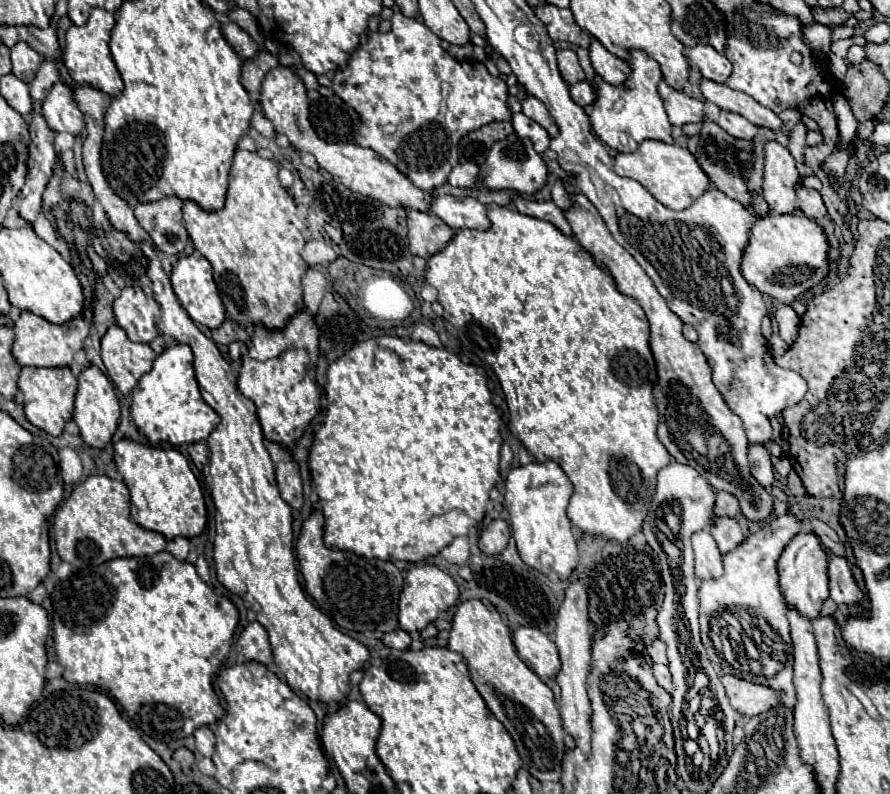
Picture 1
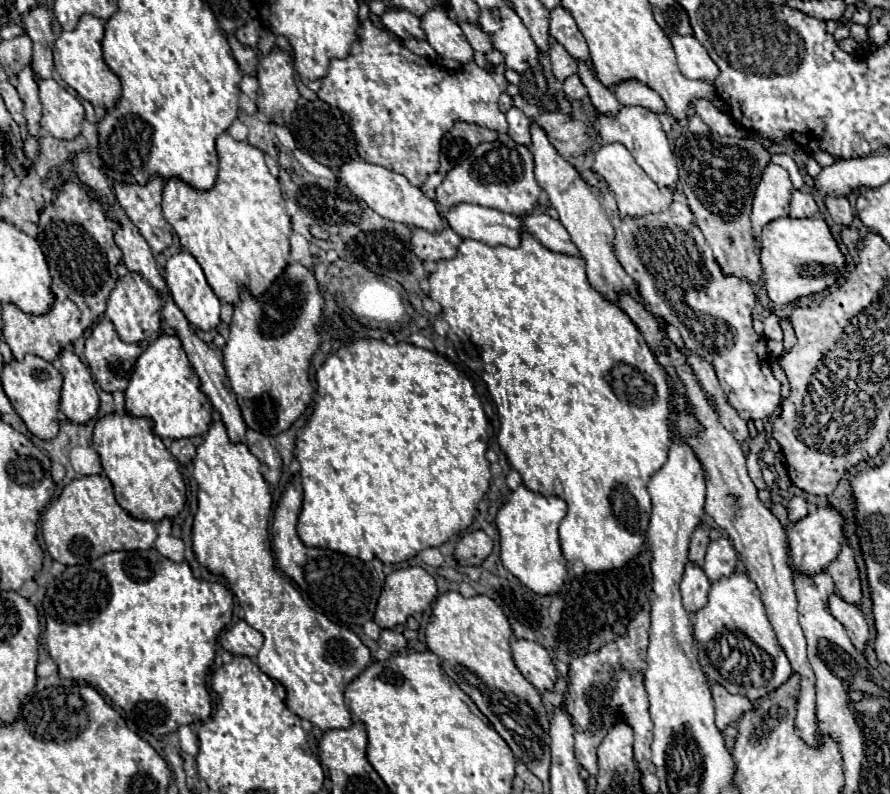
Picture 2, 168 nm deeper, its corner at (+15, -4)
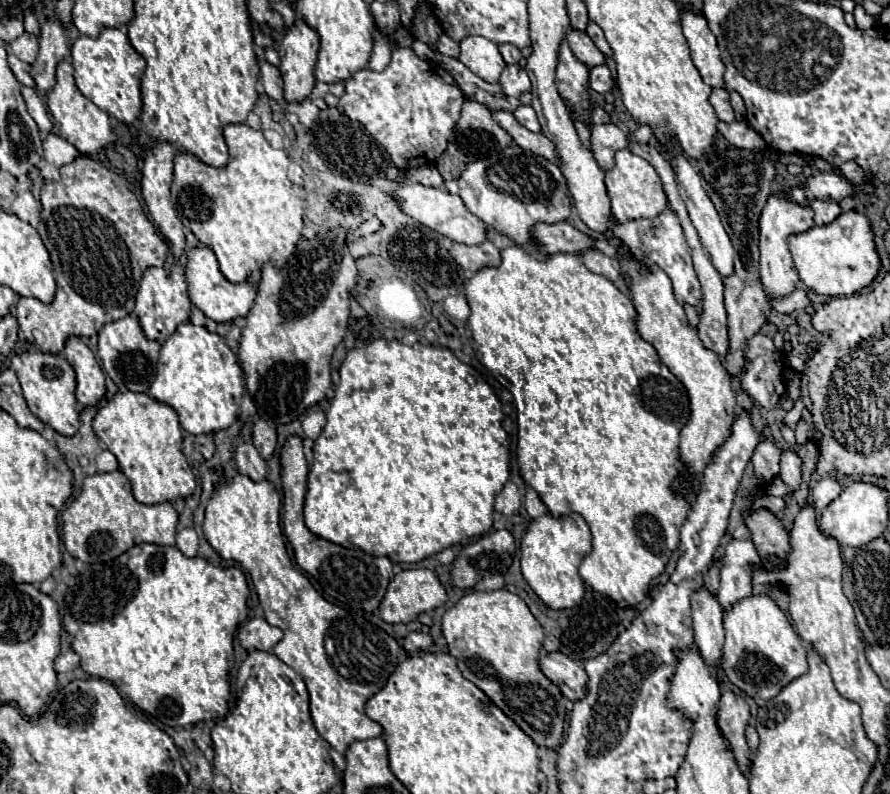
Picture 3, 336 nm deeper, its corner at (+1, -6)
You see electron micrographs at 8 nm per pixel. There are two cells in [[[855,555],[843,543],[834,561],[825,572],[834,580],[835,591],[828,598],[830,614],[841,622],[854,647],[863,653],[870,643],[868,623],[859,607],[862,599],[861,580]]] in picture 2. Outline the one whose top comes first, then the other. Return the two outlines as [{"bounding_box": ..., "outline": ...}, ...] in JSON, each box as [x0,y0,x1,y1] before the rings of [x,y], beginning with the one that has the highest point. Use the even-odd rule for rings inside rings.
[{"bounding_box":[825,543,862,605],"outline":[[[843,543],[834,561],[825,572],[834,580],[835,591],[850,604],[859,605],[862,599],[861,580],[855,555],[849,545]]]},{"bounding_box":[828,591,870,653],"outline":[[[834,591],[828,598],[828,608],[830,614],[844,625],[854,647],[863,653],[863,649],[870,643],[870,631],[859,605],[850,604]]]}]

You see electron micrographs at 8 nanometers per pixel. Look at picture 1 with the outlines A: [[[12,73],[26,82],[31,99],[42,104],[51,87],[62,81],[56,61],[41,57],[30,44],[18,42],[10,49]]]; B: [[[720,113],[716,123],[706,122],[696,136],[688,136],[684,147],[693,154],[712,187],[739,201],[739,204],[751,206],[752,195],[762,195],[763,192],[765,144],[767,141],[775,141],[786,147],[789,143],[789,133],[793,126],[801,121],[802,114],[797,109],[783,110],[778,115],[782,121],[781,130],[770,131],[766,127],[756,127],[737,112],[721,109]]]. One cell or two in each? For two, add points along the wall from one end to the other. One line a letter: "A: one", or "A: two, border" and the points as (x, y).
A: two, border (44, 59), (40, 62), (29, 85)
B: two, border (716, 122), (724, 131), (736, 138), (753, 138), (757, 127)

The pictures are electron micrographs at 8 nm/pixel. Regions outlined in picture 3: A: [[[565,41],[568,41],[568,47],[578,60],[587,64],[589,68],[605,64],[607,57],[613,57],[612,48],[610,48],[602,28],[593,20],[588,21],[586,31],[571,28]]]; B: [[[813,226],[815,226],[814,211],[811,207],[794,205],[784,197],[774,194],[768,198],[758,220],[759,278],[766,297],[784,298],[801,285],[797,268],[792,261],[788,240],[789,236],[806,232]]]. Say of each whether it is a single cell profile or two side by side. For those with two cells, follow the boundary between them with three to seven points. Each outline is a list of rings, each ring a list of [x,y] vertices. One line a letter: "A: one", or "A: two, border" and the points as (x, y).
A: two, border (585, 31), (595, 44), (606, 57)
B: one

